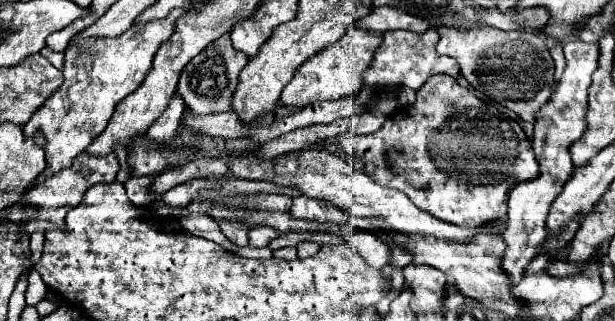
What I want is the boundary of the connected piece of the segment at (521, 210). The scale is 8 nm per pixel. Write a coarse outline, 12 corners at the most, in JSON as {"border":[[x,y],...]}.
{"border":[[564,45],[566,69],[536,113],[540,177],[510,191],[502,271],[510,283],[544,243],[570,179],[599,47]]}

